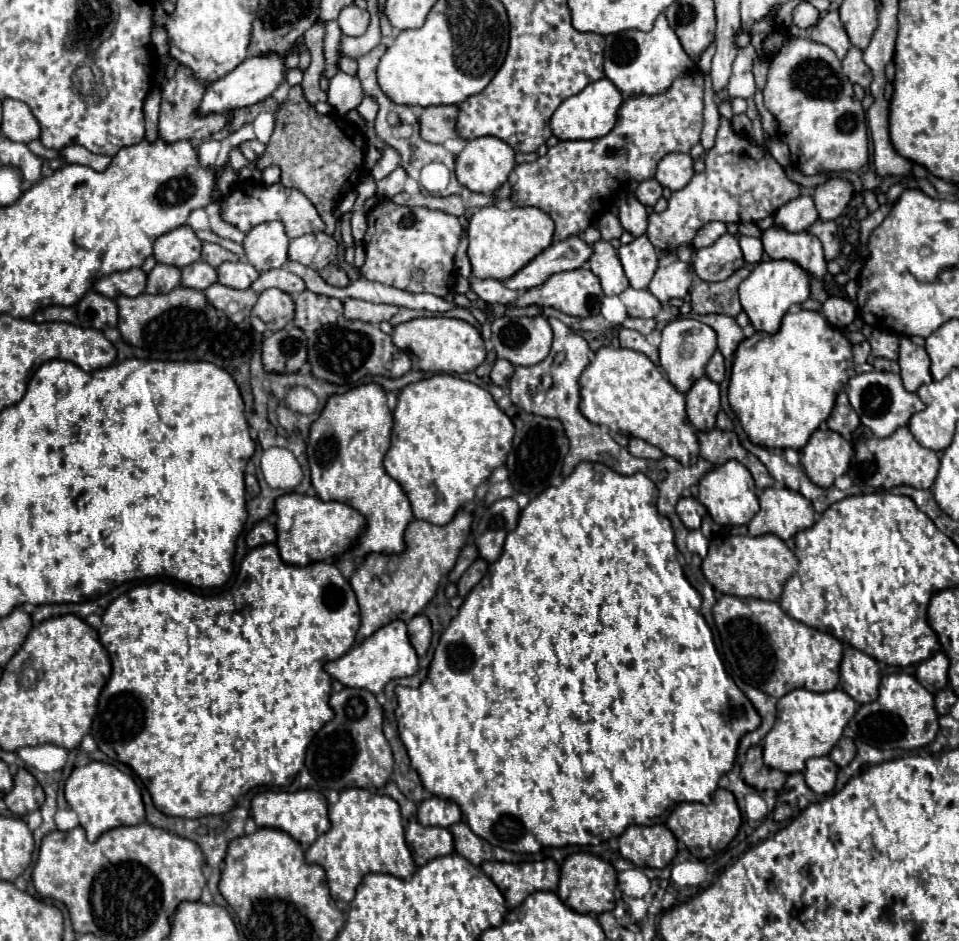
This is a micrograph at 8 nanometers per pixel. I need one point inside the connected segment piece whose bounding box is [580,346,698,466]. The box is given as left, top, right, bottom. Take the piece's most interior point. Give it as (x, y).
(621, 388)

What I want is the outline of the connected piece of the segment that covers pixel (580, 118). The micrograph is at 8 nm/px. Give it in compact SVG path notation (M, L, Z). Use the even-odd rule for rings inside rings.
M602 78L598 82L588 84L580 94L566 98L556 112L550 118L549 126L552 134L558 140L596 140L606 136L614 124L616 124L616 114L622 104L624 96L614 90L614 84L608 78Z

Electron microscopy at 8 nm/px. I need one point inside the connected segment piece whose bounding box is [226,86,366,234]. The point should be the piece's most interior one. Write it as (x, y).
(319, 156)

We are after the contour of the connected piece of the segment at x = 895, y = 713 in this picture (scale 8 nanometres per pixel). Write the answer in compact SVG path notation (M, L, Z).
M896 672L882 678L880 696L876 702L858 708L848 724L856 738L876 748L914 750L930 744L938 732L938 714L934 710L934 696L910 674Z

